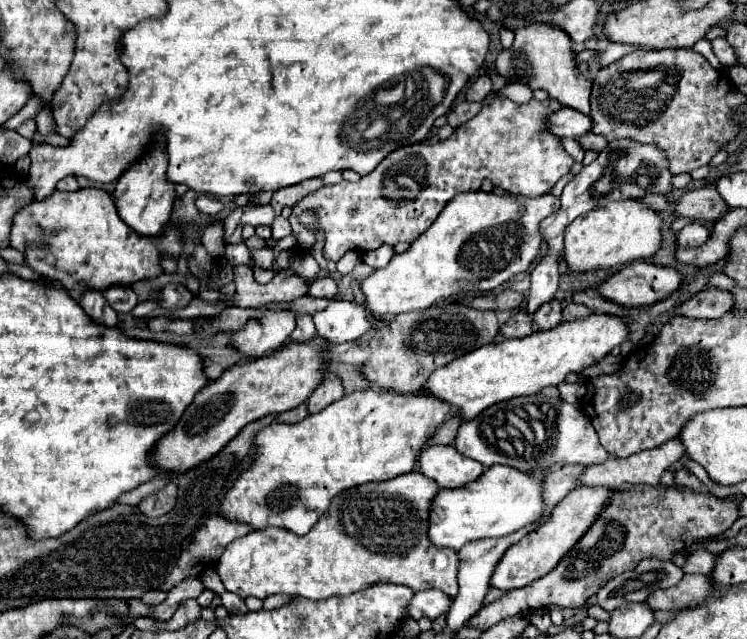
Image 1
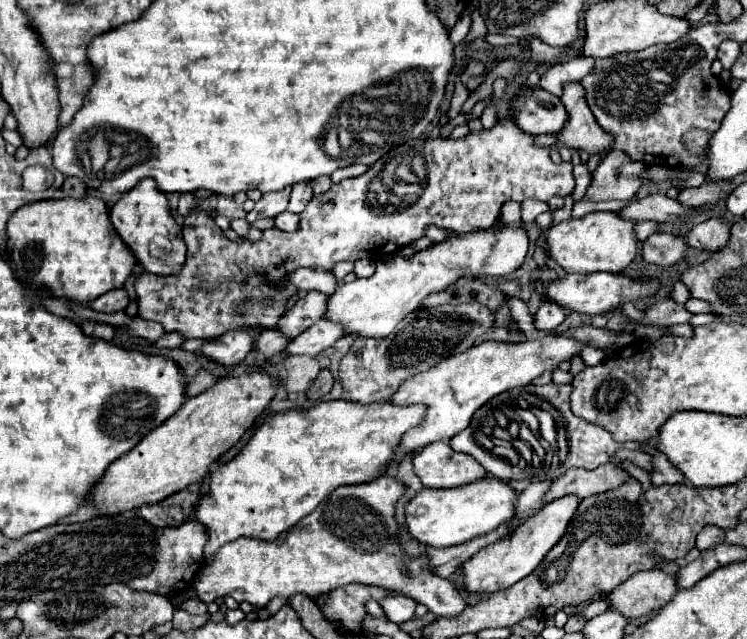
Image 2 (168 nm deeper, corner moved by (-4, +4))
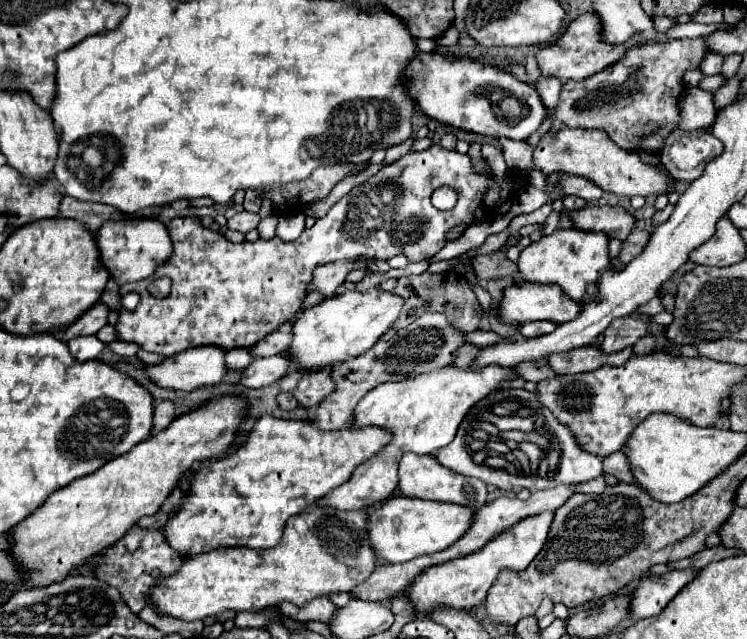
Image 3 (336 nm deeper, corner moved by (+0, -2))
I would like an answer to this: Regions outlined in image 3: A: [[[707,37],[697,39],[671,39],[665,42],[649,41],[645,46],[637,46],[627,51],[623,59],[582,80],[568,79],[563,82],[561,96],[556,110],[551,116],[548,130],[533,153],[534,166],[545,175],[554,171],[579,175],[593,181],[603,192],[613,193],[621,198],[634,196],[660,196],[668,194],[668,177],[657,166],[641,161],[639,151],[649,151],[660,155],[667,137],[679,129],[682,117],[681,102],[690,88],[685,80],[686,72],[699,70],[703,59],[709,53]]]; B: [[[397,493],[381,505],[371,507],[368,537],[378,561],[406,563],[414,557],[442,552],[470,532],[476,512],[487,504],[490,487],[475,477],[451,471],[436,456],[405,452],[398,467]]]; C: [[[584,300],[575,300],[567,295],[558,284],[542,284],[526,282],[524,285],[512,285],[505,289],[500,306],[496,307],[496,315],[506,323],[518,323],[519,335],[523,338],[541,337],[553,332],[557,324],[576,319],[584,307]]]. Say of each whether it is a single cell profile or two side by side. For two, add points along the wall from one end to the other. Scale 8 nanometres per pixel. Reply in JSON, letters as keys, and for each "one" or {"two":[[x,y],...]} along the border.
{"A":{"two":[[551,129],[562,125],[602,129],[621,147],[636,153]]},"B":{"two":[[397,493],[418,498],[465,504],[475,512]]},"C":{"two":[[557,323],[553,320],[538,319],[520,324]]}}

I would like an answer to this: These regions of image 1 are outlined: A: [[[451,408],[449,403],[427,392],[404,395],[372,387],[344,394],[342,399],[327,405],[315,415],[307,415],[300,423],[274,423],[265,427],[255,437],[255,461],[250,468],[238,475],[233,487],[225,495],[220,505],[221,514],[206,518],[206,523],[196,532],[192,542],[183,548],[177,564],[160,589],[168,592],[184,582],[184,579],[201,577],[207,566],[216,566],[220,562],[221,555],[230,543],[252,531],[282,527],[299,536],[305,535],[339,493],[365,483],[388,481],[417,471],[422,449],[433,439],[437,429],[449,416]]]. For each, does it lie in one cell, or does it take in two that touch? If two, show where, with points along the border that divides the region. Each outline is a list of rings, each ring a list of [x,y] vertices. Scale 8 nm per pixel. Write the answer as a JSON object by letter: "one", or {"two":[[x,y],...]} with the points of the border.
{"A":{"two":[[221,515],[235,521],[249,523],[256,529]]}}

